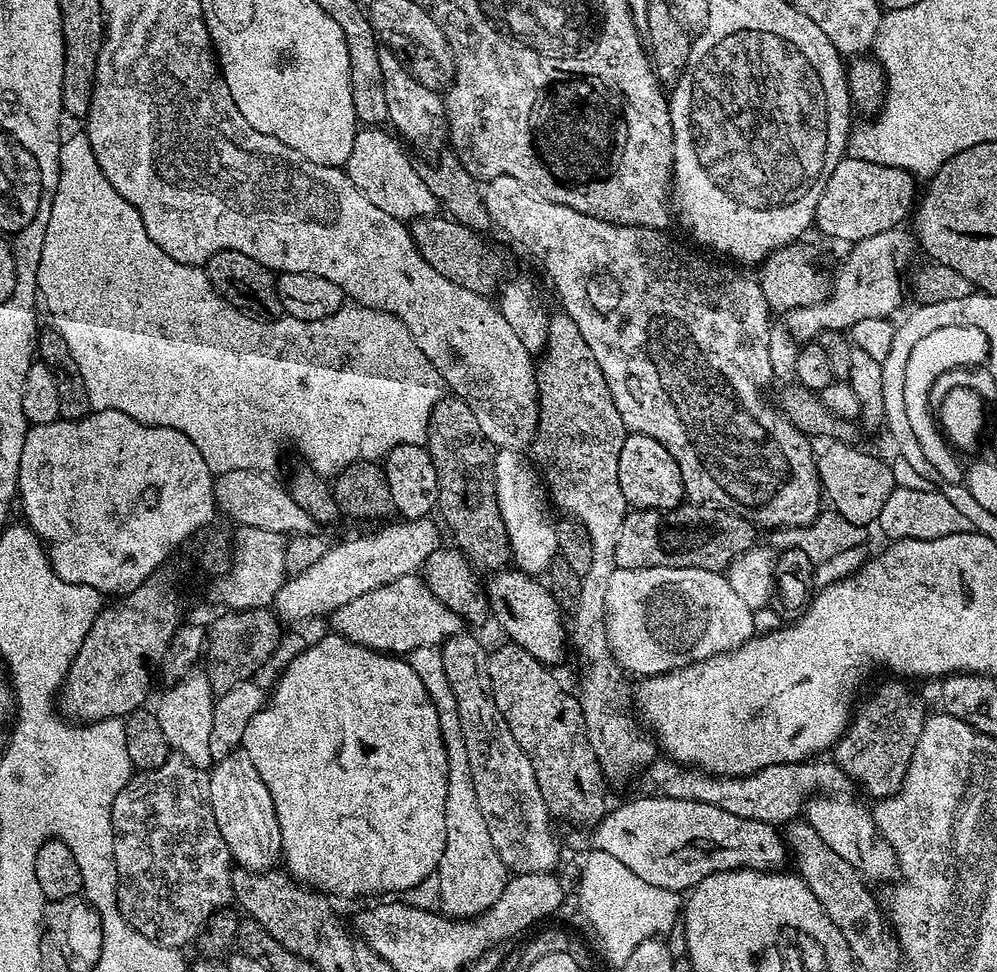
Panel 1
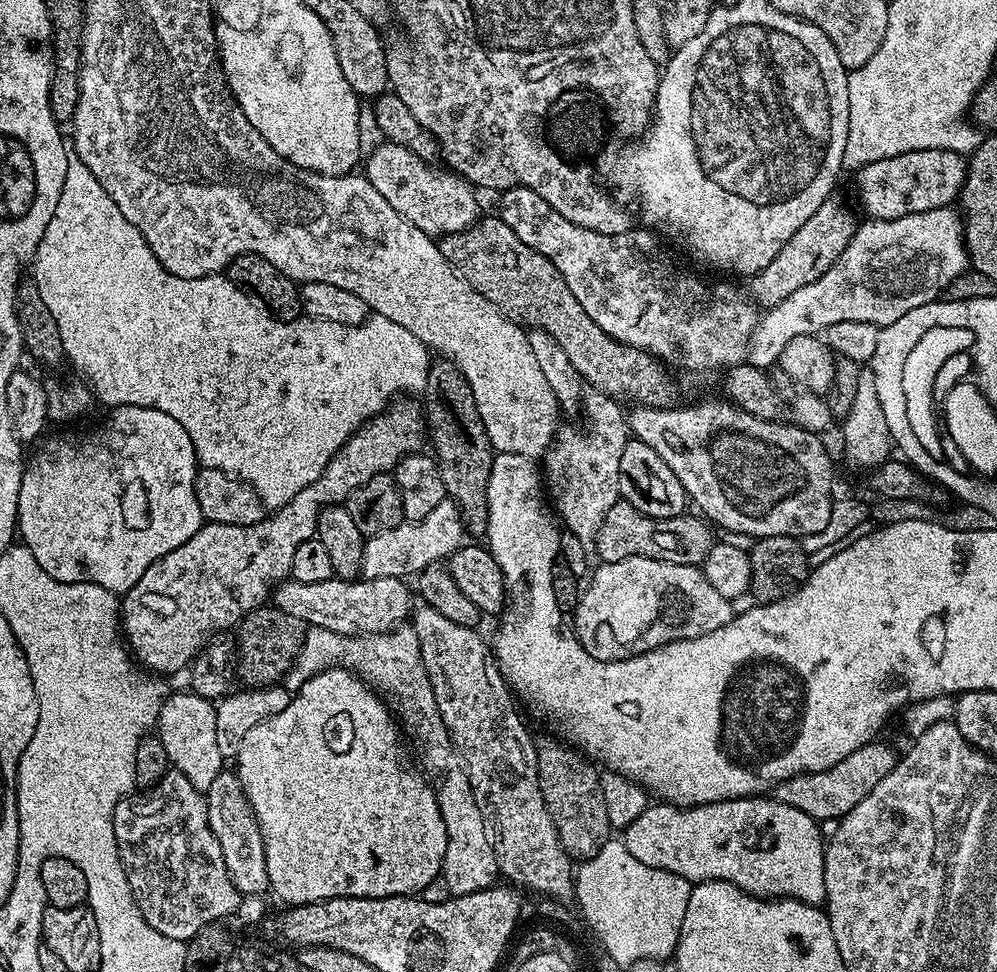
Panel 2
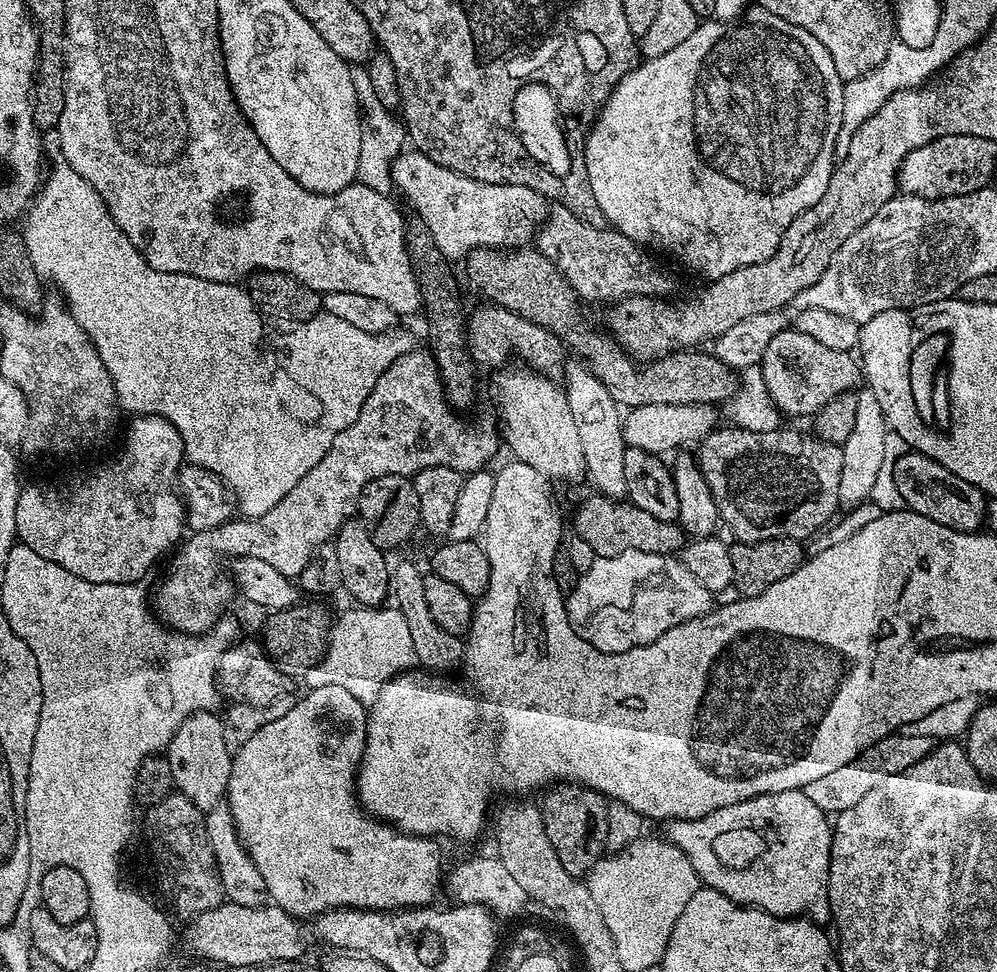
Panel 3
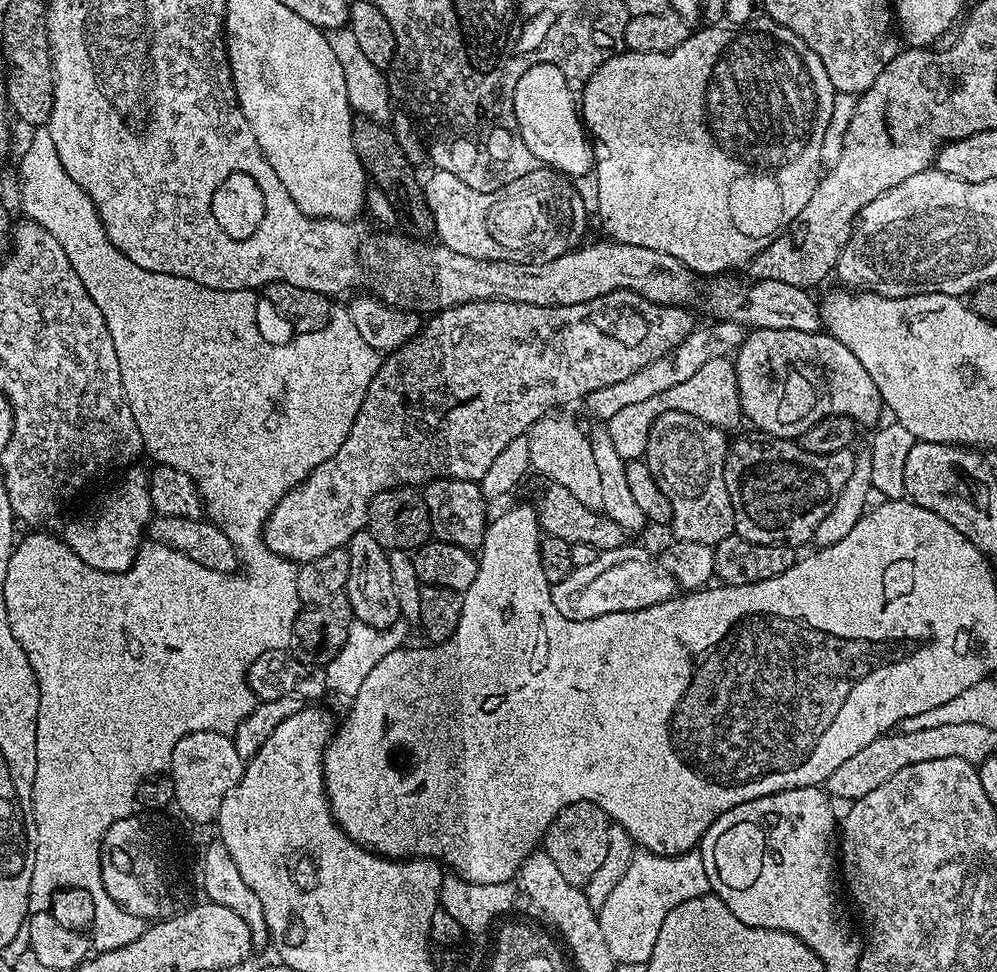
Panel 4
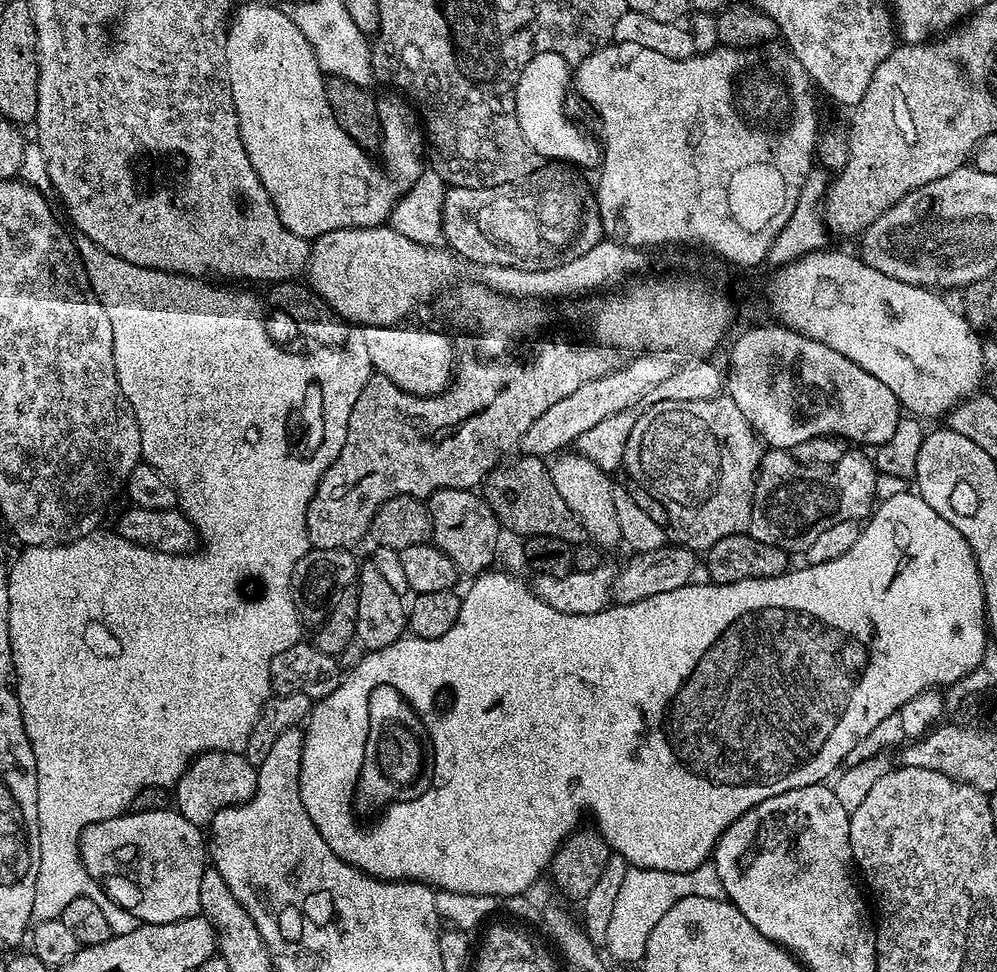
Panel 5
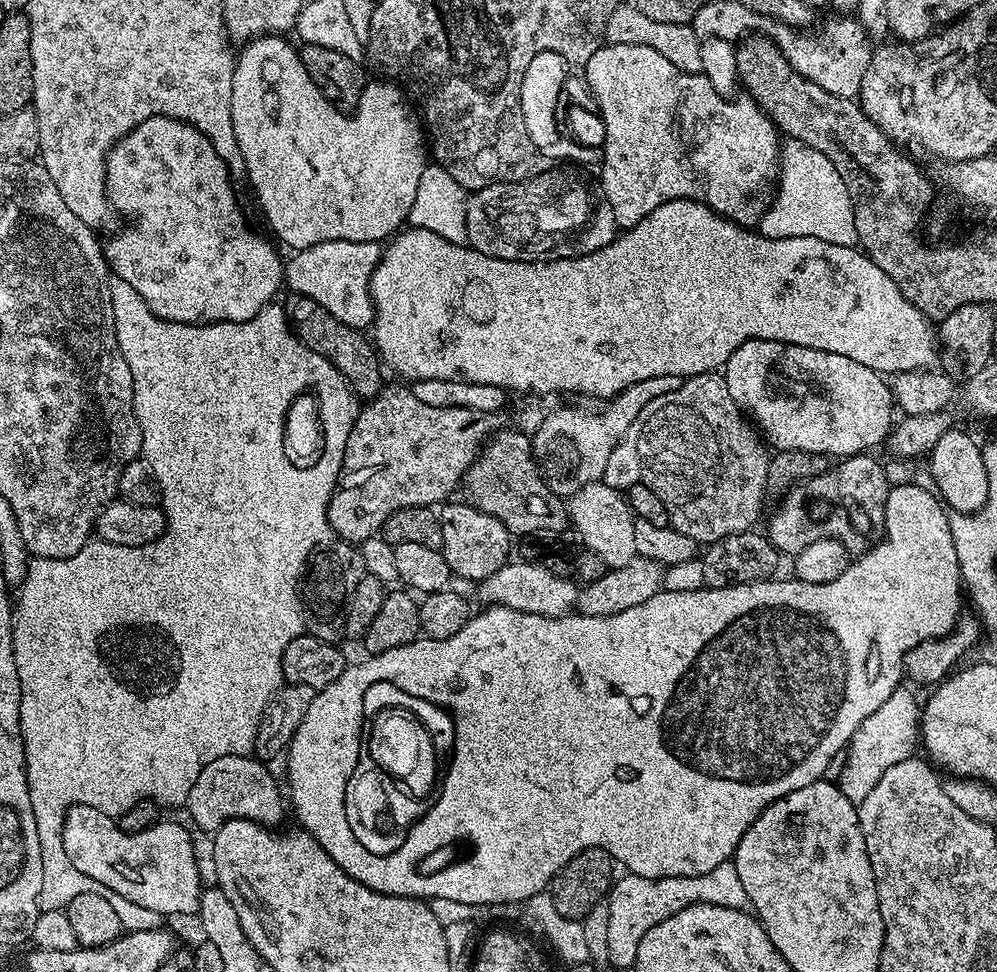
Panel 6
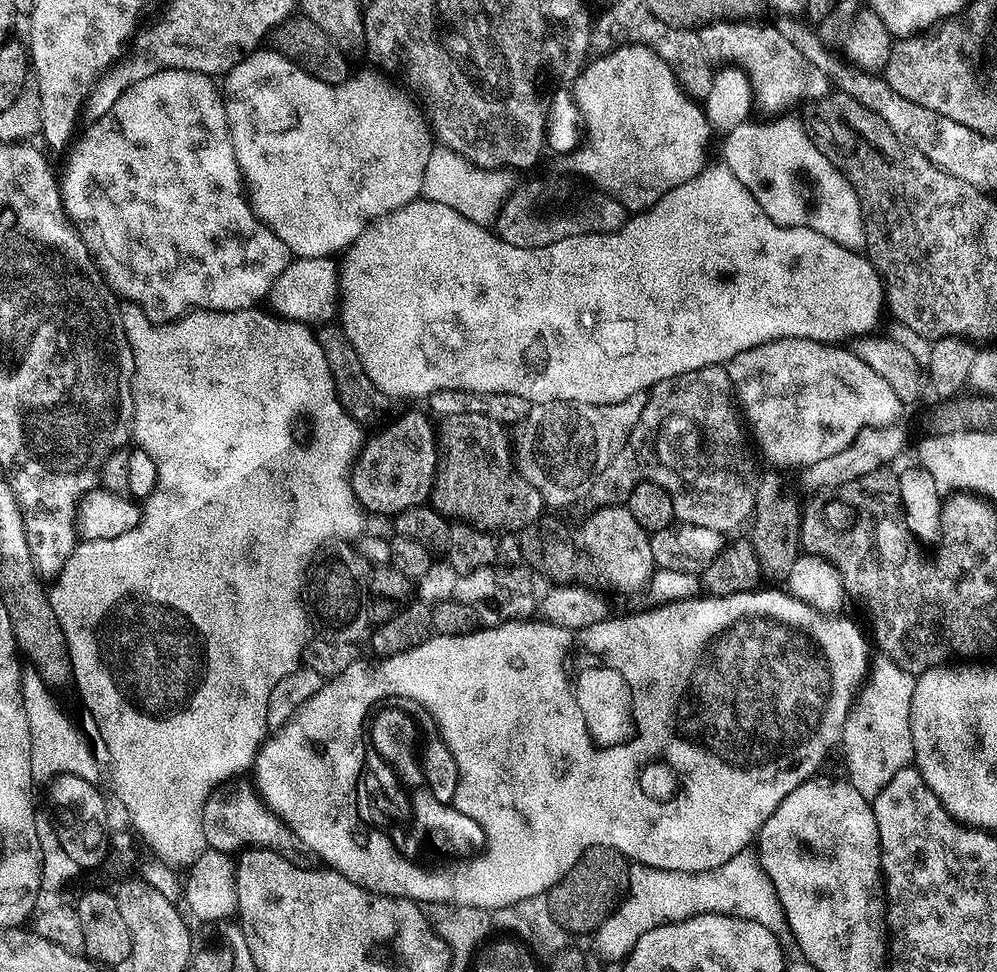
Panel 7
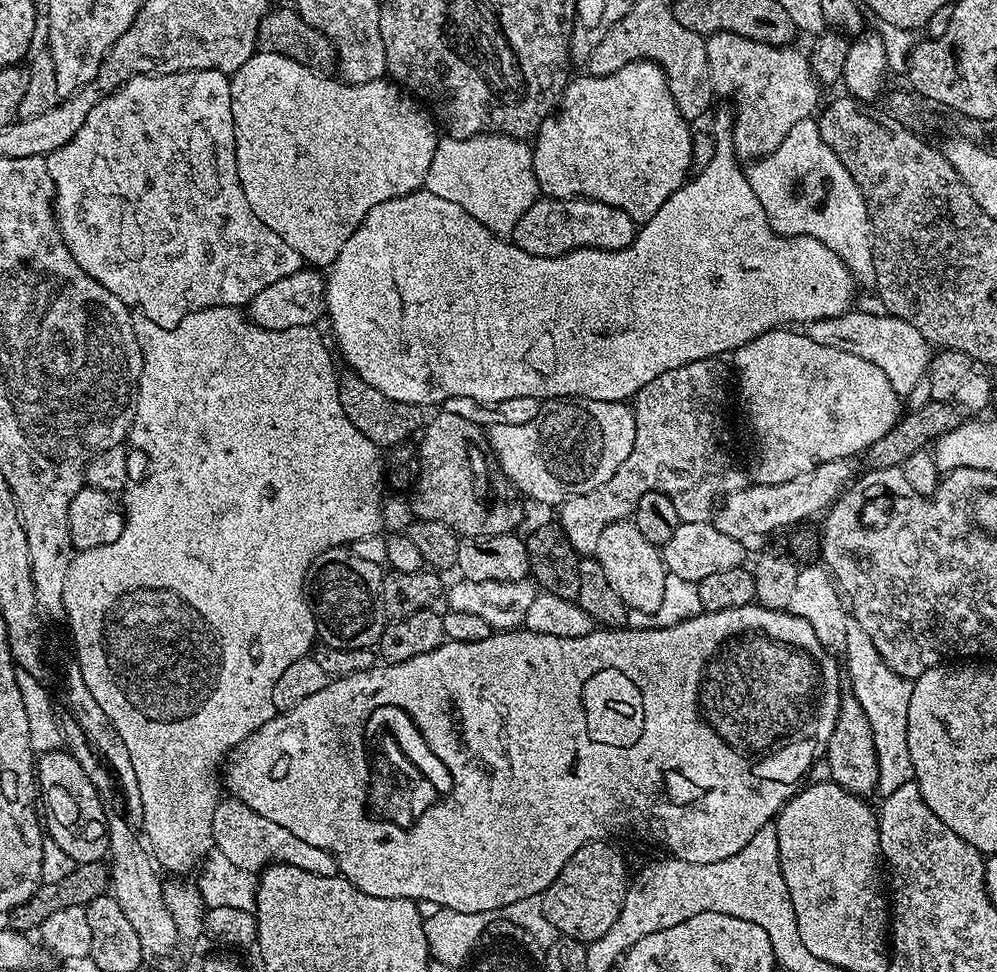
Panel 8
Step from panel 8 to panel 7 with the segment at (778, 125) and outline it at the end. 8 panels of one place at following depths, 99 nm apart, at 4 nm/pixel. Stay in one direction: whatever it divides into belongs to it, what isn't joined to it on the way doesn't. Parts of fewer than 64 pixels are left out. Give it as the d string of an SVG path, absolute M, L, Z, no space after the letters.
M718 20L711 24L705 24L699 29L700 41L706 50L708 59L716 66L735 66L741 68L748 76L748 82L752 87L754 104L757 109L770 114L787 113L791 104L799 100L815 102L823 100L829 95L830 85L826 74L818 70L798 49L790 46L782 34L774 26L768 28L757 22L741 22L738 20Z

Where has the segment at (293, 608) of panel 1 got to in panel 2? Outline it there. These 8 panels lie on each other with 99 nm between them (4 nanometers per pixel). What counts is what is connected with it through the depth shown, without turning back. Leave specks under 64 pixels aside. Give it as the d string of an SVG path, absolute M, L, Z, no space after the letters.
M445 498L434 506L434 510L430 510L430 514L426 514L426 518L409 520L394 526L394 530L382 530L382 534L367 537L360 571L370 580L391 576L412 578L426 566L447 561L453 550L465 540L466 529L464 519L460 516L460 507L451 498Z

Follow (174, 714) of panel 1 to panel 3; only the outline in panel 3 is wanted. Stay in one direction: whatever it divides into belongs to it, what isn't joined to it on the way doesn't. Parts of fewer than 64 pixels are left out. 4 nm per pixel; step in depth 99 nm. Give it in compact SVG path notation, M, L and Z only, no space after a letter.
M205 710L186 718L186 722L182 722L182 726L172 733L172 740L166 749L173 785L201 810L214 808L221 803L227 797L230 782L234 752L231 747L228 749L225 721L221 717L219 720L216 714L215 711Z

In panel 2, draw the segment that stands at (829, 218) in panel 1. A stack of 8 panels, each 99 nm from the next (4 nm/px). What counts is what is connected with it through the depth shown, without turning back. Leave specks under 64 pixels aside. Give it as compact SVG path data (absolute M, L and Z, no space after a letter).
M914 150L863 165L855 173L856 196L864 207L865 217L874 220L906 218L906 214L949 207L959 197L967 173L965 157L959 152Z

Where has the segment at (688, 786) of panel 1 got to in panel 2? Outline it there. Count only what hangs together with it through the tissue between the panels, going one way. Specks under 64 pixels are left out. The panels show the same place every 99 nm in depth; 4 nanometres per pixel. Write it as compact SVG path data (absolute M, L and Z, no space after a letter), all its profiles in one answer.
M879 742L863 744L858 750L854 750L854 754L846 754L842 762L826 770L803 772L786 778L781 784L776 785L774 796L786 806L794 806L810 814L817 822L825 822L824 820L836 822L844 813L858 806L858 802L862 802L862 798L866 798L866 794L870 794L870 790L874 790L874 786L878 786L878 782L882 782L882 778L886 778L890 770L894 770L897 759L898 752L888 744Z

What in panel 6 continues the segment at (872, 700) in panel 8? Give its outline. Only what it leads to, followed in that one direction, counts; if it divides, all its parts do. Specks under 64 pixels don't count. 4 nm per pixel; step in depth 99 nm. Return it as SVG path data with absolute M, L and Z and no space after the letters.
M906 686L896 688L891 698L884 702L878 710L870 714L870 718L866 718L858 730L851 736L851 742L848 744L844 759L846 758L846 765L843 766L838 783L840 789L849 798L852 804L859 805L863 802L868 794L872 791L874 786L878 784L878 780L882 778L890 770L891 766L896 766L900 762L911 759L915 755L915 748L918 748L919 743L919 713L920 704L915 696L906 689Z

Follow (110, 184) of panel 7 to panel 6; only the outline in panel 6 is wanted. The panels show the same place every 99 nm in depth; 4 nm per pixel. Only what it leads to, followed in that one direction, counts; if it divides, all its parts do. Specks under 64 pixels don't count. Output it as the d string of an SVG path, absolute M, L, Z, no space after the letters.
M169 116L146 118L144 122L134 126L109 148L108 161L104 164L104 189L108 195L109 205L115 211L117 208L122 215L129 216L132 219L132 225L122 229L109 244L103 245L104 258L111 275L122 278L122 282L130 282L130 286L138 290L146 306L159 320L169 320L172 324L202 324L217 320L242 322L254 318L254 314L258 314L262 306L271 304L277 299L276 291L284 284L285 261L282 256L280 260L279 254L276 253L277 245L267 235L264 237L252 232L243 210L240 209L240 200L236 197L236 188L232 185L232 180L234 180L233 173L228 171L228 165L224 163L218 150L214 150L212 143L192 124L185 124L183 120L175 120Z

